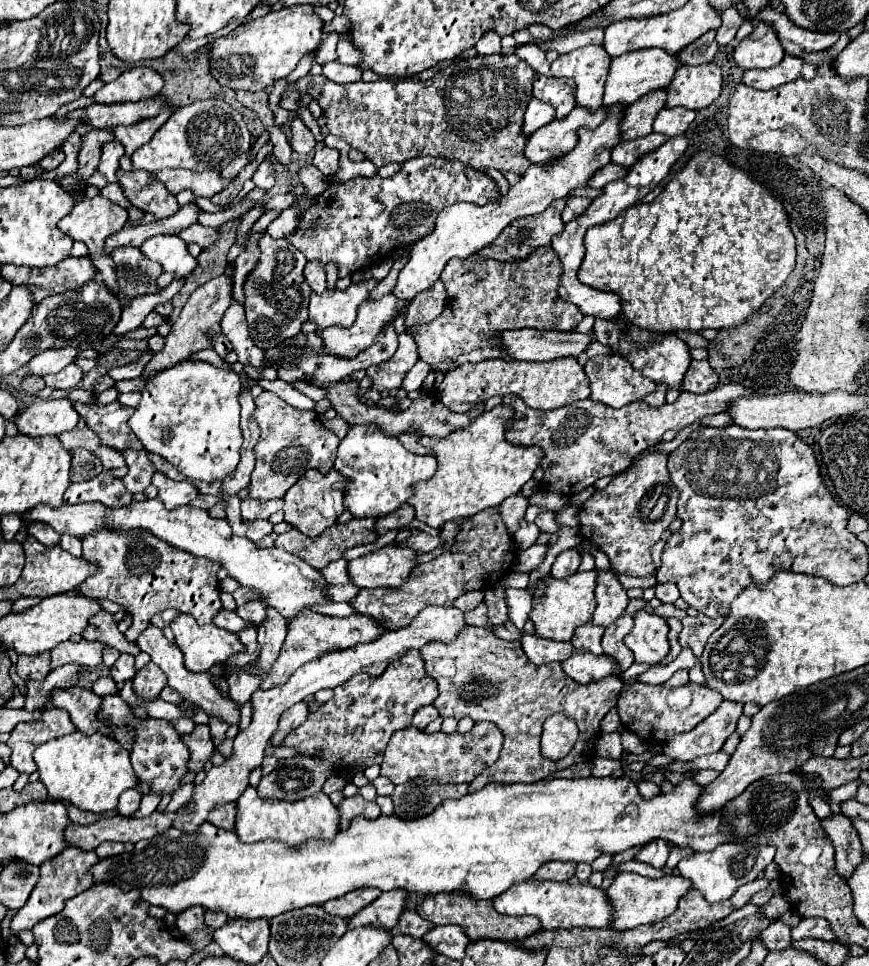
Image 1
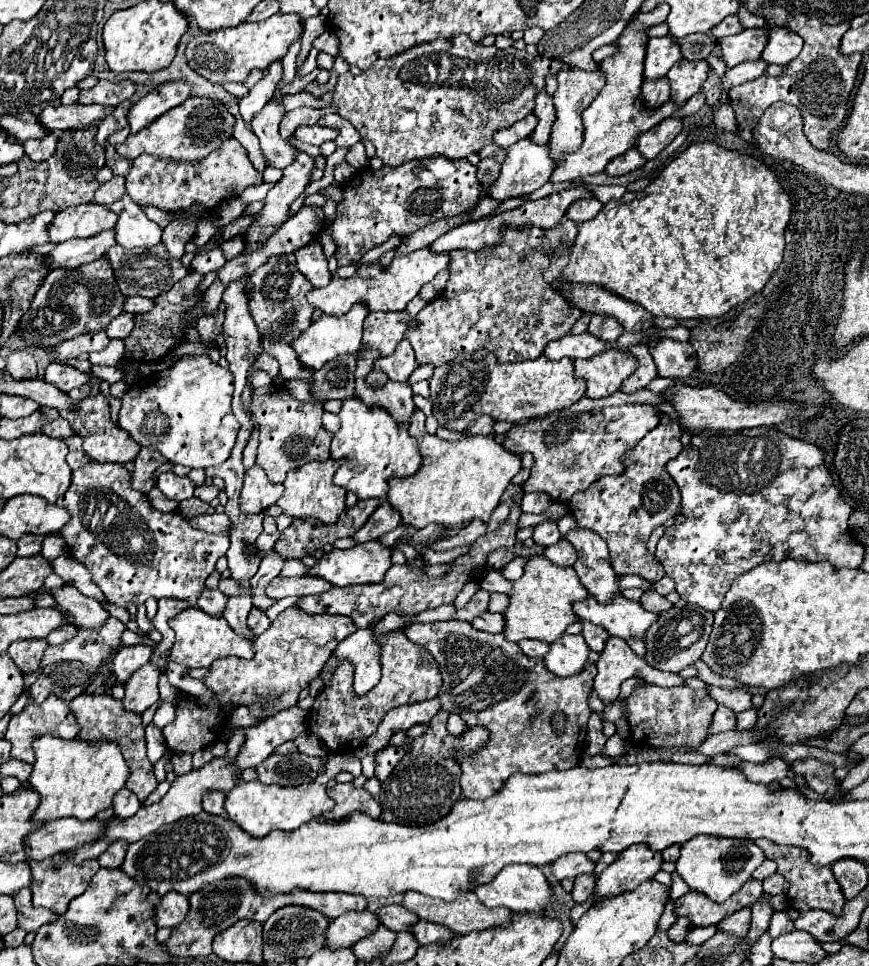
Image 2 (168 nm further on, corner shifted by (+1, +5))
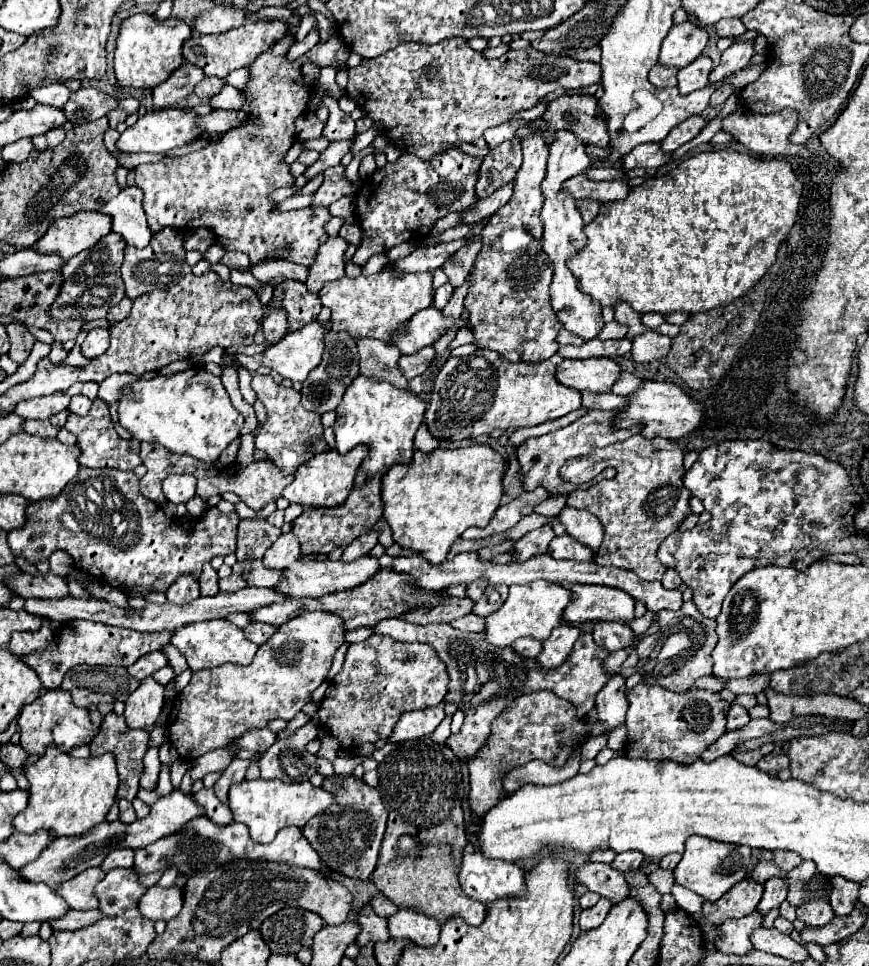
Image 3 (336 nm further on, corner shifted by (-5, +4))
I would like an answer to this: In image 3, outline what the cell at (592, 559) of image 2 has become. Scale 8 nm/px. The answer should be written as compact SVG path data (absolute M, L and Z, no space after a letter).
M565 506L559 512L559 518L561 518L561 524L567 528L569 536L577 538L579 542L589 546L591 550L597 550L601 546L605 530L603 530L603 524L591 512Z

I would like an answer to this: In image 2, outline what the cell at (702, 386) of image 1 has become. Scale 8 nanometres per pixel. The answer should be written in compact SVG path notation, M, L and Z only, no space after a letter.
M663 339L655 349L649 349L659 377L689 377L695 371L695 349L689 343L681 343L675 339Z

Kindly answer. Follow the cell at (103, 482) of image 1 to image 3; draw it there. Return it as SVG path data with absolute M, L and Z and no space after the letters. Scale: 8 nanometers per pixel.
M81 466L77 478L73 478L57 498L33 502L27 510L27 516L29 520L21 530L13 530L7 534L9 546L15 556L23 556L27 562L39 564L47 562L51 552L65 550L73 556L77 568L125 592L129 598L143 598L149 592L165 592L183 574L199 578L203 566L211 562L211 558L235 552L239 524L237 512L221 514L213 506L207 510L205 516L191 520L191 528L185 528L181 520L165 516L161 506L139 492L139 478L133 472L95 470L85 466Z

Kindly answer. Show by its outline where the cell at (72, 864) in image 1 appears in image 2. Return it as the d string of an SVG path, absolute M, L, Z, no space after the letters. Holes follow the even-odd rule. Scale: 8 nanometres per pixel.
M63 853L53 855L51 859L45 859L45 861L39 861L39 863L37 861L31 863L33 905L53 909L55 913L65 913L67 907L69 907L69 901L75 899L77 895L81 895L89 887L89 881L97 871L99 871L99 861L97 859L89 859L83 865L77 865L77 863L73 863L73 859L67 859ZM55 863L59 865L57 869L53 869ZM45 903L49 903L49 905L45 905Z

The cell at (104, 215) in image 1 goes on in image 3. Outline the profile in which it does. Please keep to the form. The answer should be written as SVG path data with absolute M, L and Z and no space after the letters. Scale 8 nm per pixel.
M77 212L67 218L57 218L41 240L37 240L35 250L41 254L59 252L65 260L69 260L81 250L93 248L109 232L111 216L103 212Z

